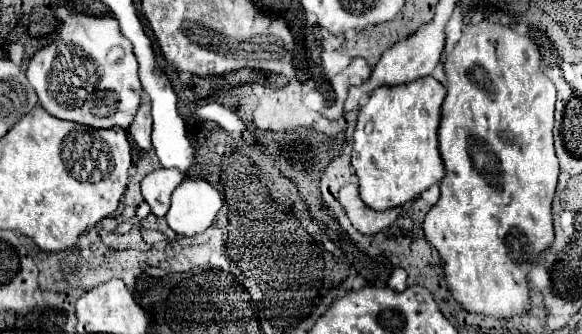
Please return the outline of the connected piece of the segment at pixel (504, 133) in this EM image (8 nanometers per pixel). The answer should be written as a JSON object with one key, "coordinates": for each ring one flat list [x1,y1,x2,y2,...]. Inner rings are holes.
{"coordinates":[[480,20,478,24,464,22,462,26,462,38,456,42,454,50,446,56,444,72,446,72,446,100,442,104,442,116,438,126,438,144,440,144,440,156,444,160,446,176,440,182,440,200,432,206,432,210,424,218,424,234,426,240,440,252,444,274,448,288,452,296,470,312,490,314,494,318,512,318,516,314,522,314,528,310,528,282,522,268,518,268,522,262,534,262,536,256,546,250,554,240,554,228,552,228,552,214,550,204,554,198,556,182,558,182,558,158,554,154,554,140,552,140,552,126,554,126,554,102,556,102,556,88,554,84,544,76,540,70,542,58,538,52,536,42,528,34,518,34,512,26,502,26,498,22]]}

